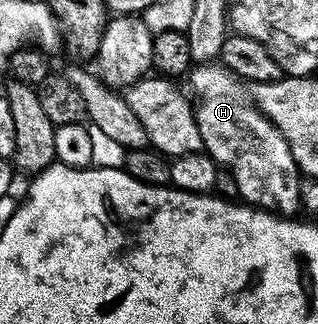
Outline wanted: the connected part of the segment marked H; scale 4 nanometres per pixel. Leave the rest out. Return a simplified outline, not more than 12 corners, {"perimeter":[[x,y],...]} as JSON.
{"perimeter":[[218,62],[190,69],[195,125],[242,203],[294,217],[281,130]]}

